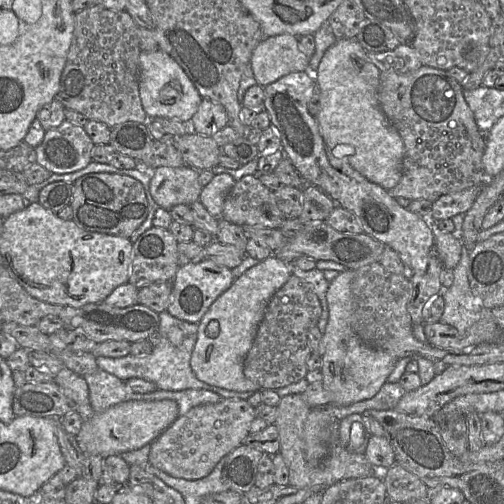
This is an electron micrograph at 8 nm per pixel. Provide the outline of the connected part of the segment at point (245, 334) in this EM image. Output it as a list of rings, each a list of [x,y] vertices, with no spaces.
[[[272,255],[234,280],[231,287],[210,306],[198,323],[197,340],[190,365],[197,378],[231,391],[261,391],[244,375],[244,360],[253,345],[269,301],[292,276],[288,262]]]

